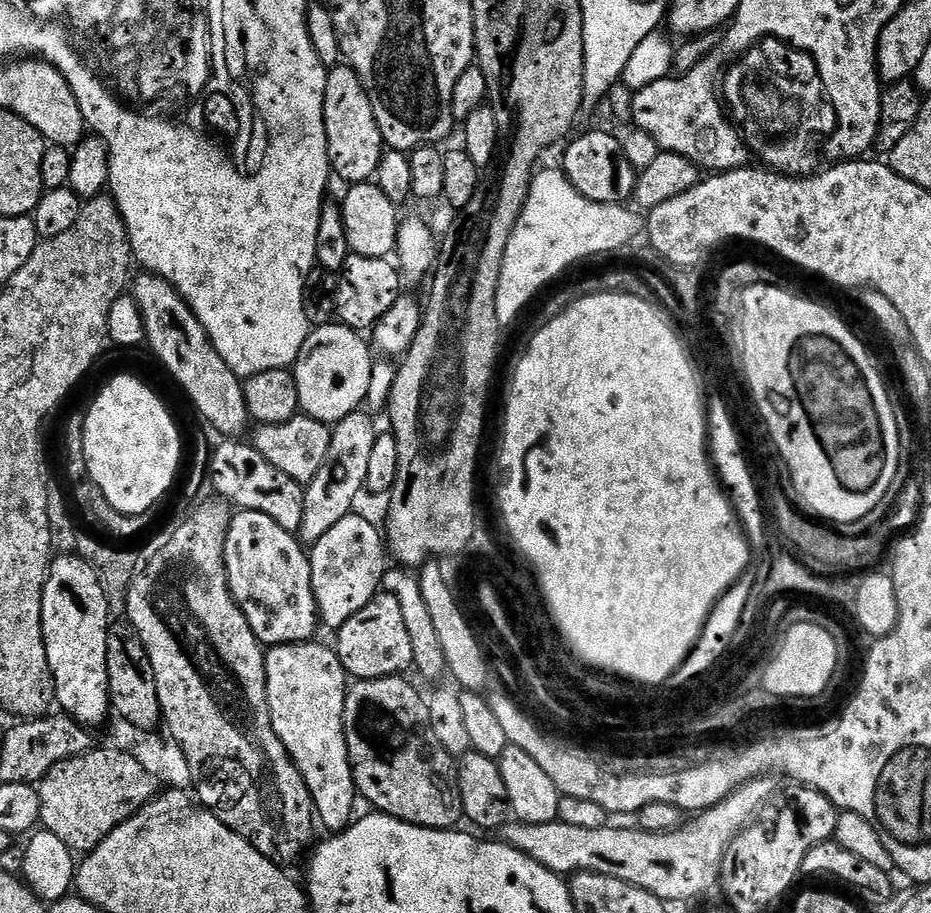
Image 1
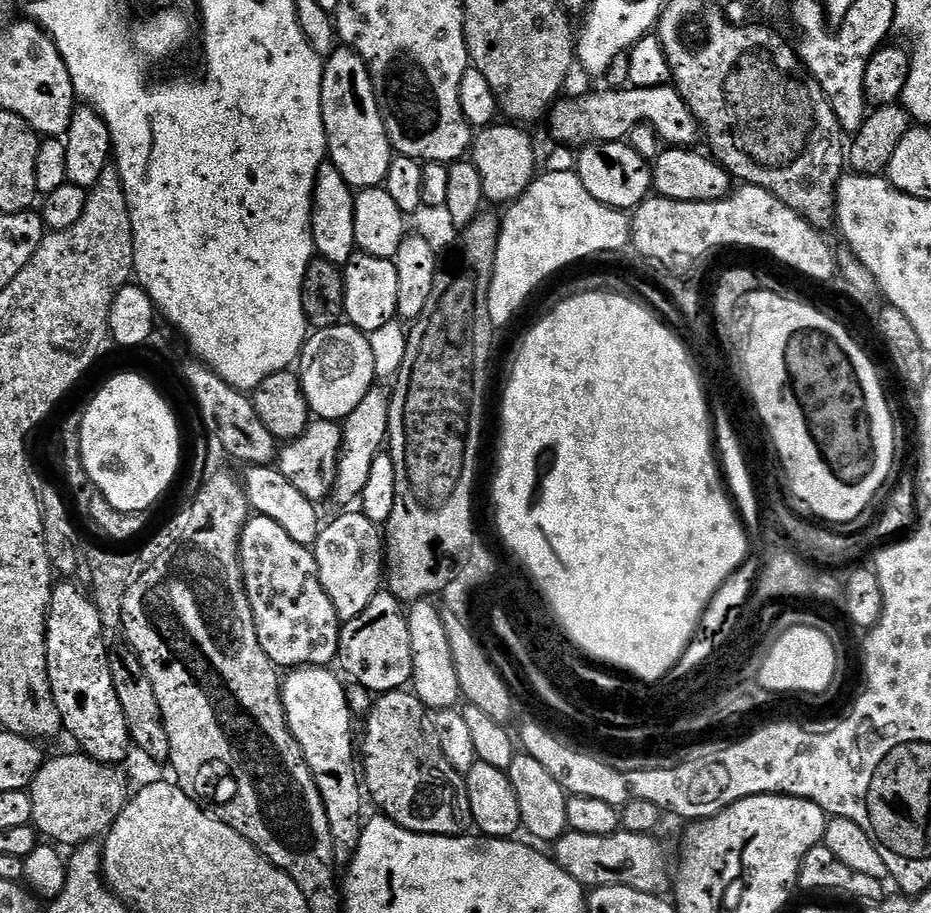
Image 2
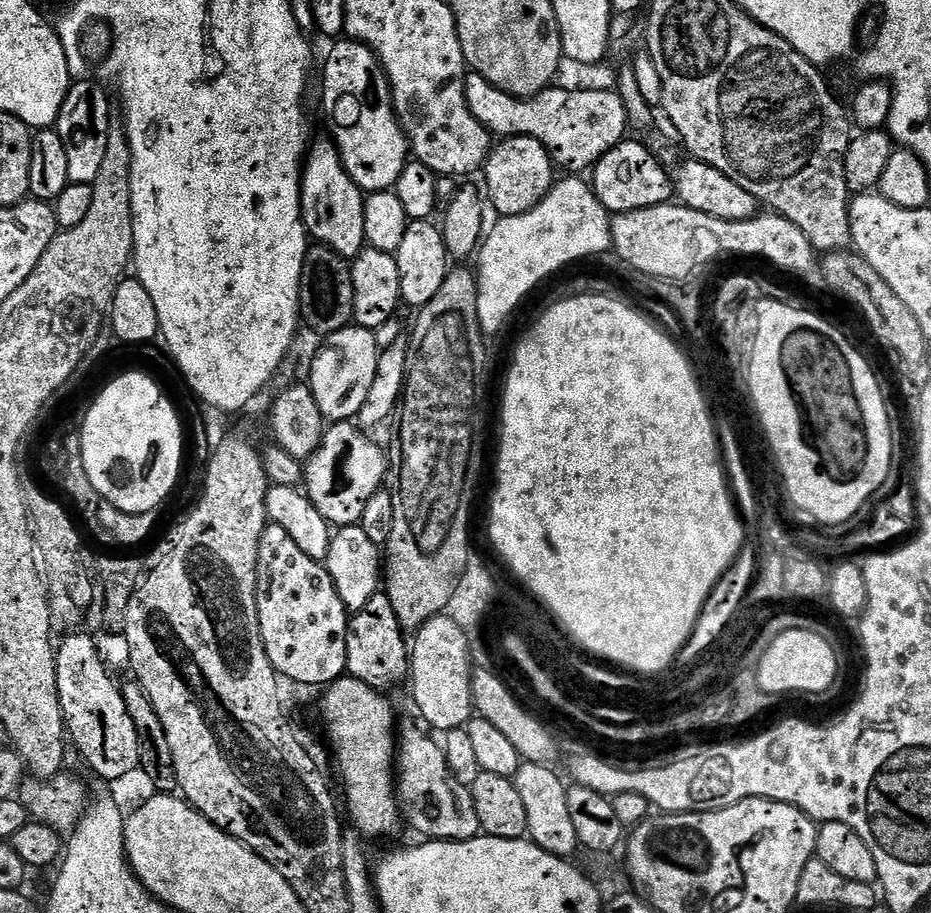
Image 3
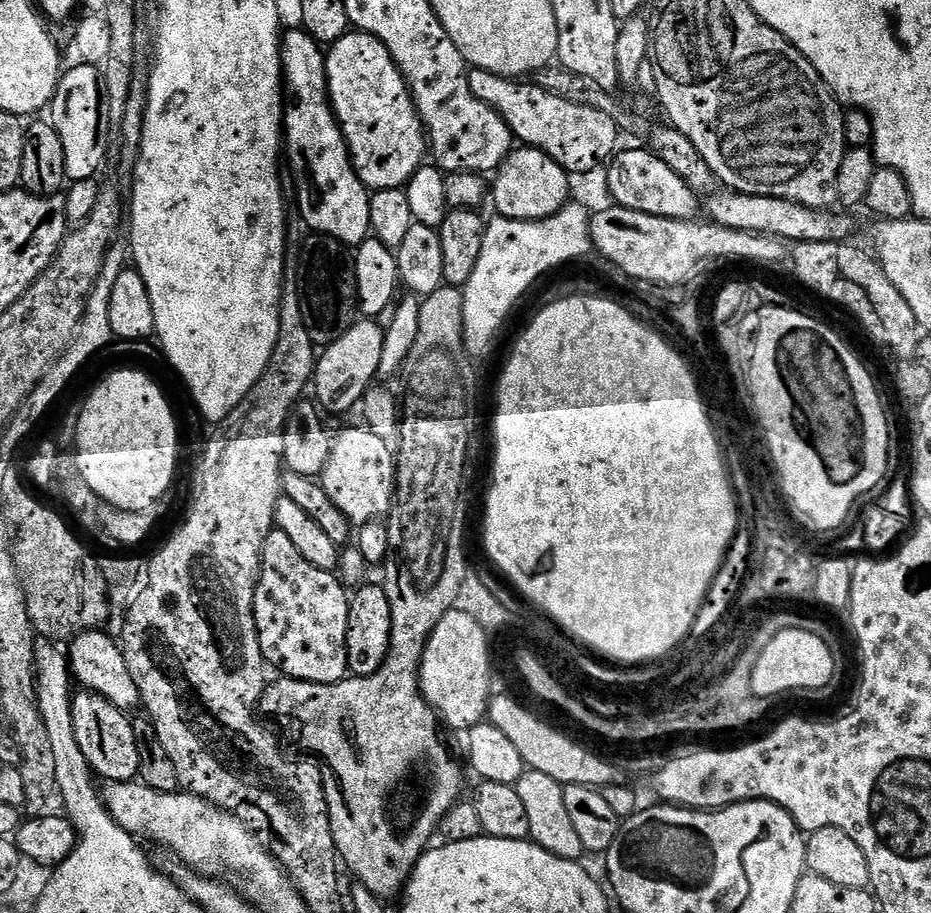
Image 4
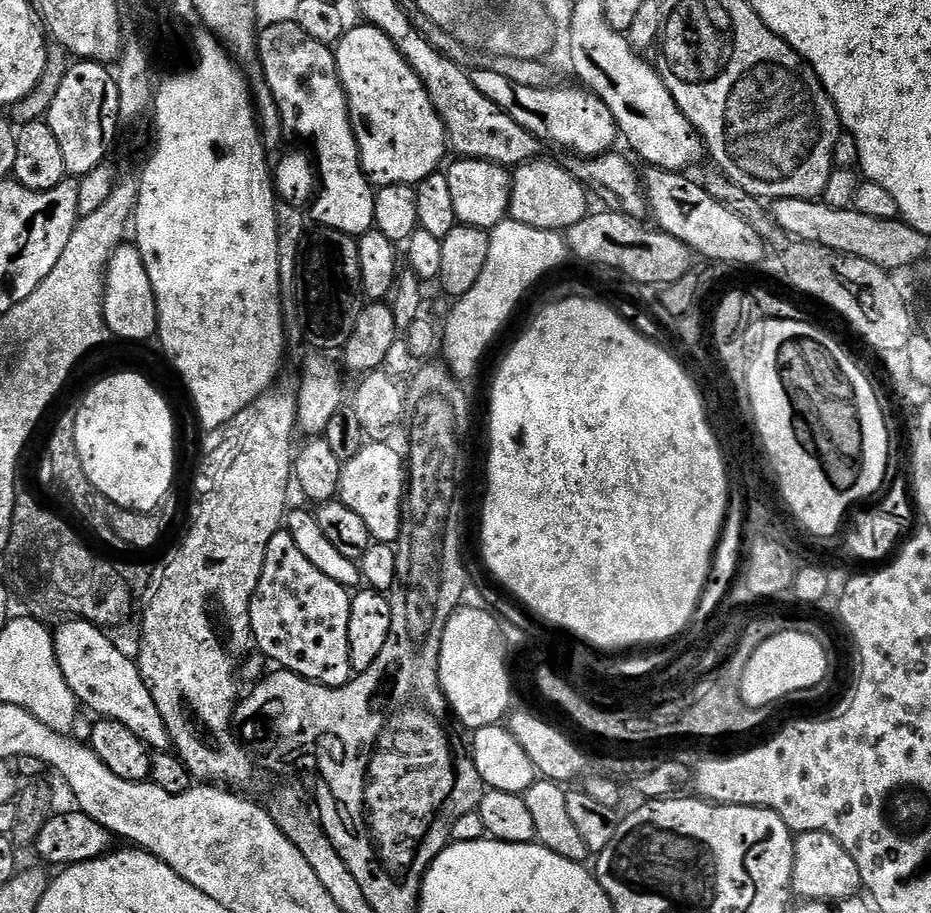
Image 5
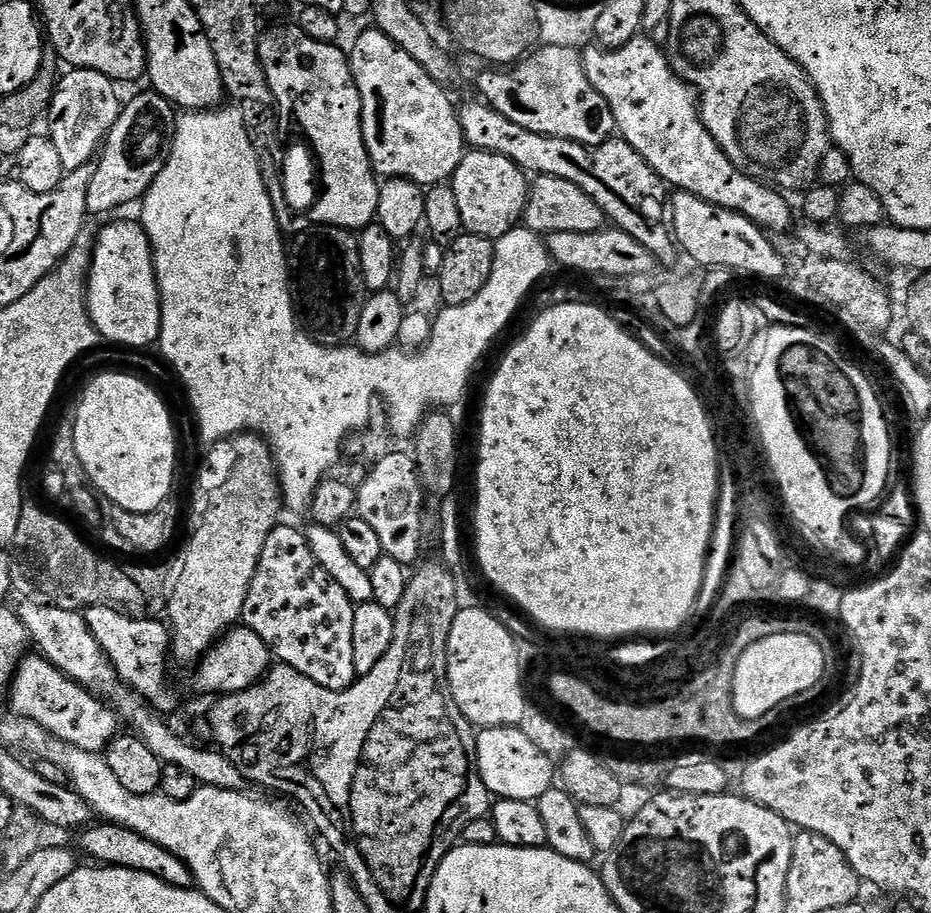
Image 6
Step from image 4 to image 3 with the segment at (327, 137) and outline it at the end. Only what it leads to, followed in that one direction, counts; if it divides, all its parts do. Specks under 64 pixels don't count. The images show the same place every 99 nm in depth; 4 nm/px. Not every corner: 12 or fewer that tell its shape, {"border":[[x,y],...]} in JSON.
{"border":[[311,141],[304,228],[351,262],[364,251],[365,193],[336,141]]}

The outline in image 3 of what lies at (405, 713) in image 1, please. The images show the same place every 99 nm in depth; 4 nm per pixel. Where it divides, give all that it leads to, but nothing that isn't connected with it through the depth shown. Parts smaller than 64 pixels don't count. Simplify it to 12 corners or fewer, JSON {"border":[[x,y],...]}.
{"border":[[412,724],[398,732],[394,791],[428,840],[481,835],[471,787]]}

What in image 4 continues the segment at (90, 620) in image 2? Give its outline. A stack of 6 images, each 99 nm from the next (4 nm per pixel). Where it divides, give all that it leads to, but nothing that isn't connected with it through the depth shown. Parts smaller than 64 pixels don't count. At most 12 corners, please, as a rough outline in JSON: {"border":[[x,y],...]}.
{"border":[[97,692],[72,697],[74,734],[93,773],[131,783],[133,721]]}

